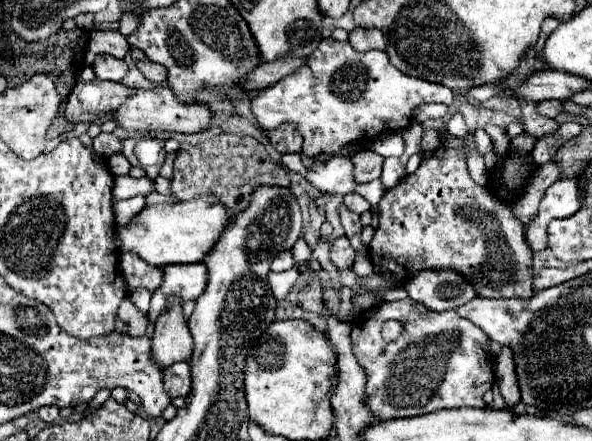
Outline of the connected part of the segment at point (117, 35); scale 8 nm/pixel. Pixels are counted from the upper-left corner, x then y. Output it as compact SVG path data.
M93 30L89 44L87 44L87 62L93 62L97 54L111 54L115 58L125 58L125 54L131 50L131 44L121 32L103 32Z

